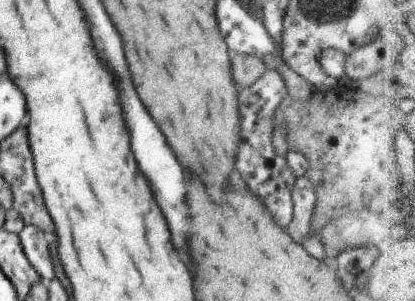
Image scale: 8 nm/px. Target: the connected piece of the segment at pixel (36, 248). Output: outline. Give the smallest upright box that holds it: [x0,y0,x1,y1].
[18,225,54,283]

